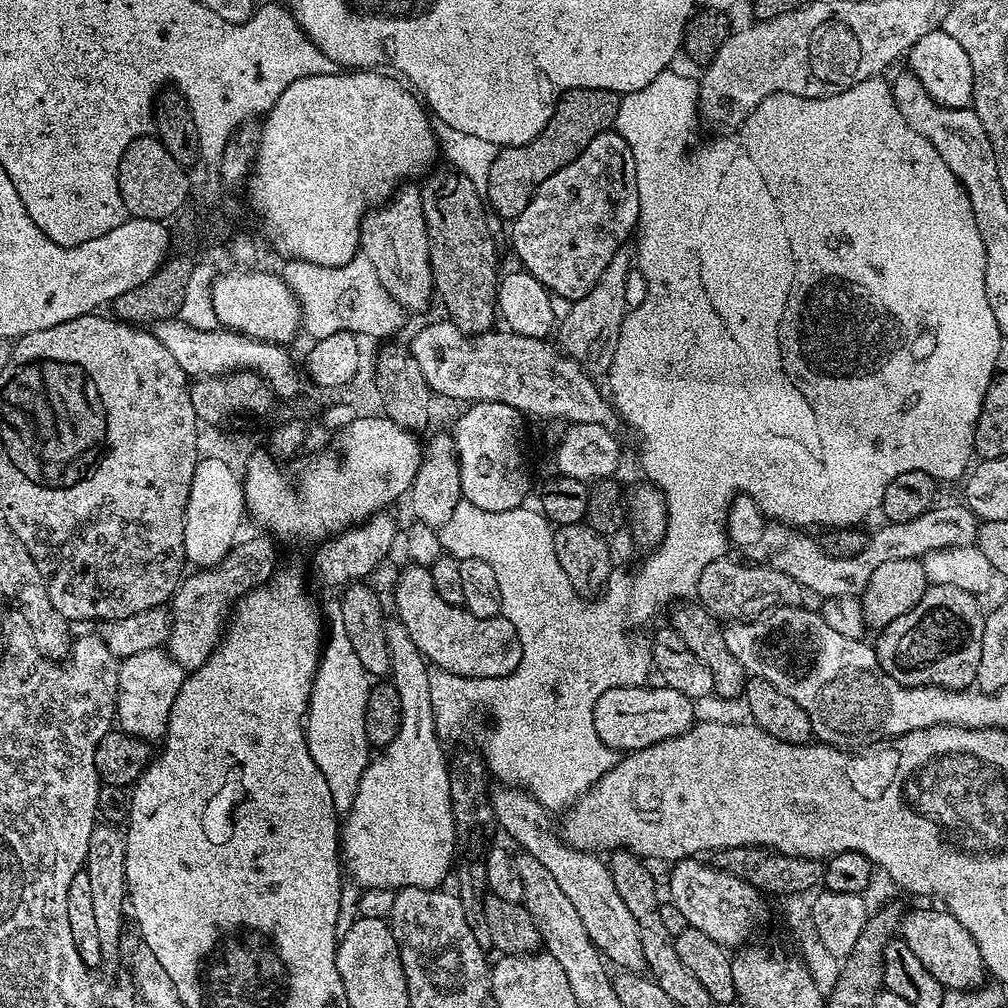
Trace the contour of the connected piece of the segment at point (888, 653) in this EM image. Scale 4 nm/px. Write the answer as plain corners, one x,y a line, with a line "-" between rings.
929,584
922,598
902,618
894,618
884,628
879,629
877,640
874,640
876,657
898,682
907,688
945,688
951,692
963,692
976,684
978,662
982,662
982,630
984,629
985,609
980,609
981,602
975,595
956,586

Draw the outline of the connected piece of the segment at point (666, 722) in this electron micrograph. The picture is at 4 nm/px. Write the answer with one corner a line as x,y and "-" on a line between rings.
667,686
652,687
611,688
598,698
594,706
594,730
613,752
627,754
649,748
682,734
697,719
697,705
689,696

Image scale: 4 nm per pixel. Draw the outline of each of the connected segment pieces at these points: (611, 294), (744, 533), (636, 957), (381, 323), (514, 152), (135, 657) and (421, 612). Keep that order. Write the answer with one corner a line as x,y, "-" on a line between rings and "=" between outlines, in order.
622,250
614,254
610,266
581,300
575,301
568,309
568,315
558,324
560,344
564,355
576,360
581,368
593,378
603,377
614,362
614,350
618,350
618,334
622,322
630,311
628,304
628,267
633,267
634,256
631,251
=
743,494
736,497
728,511
727,534
733,549
741,552
743,559
776,569
794,578
809,593
817,592
820,598
855,596
863,593
870,582
870,574
882,566
882,562
895,560
920,560
928,553
942,548
966,547
977,543
978,518
963,502
948,504
945,508
933,506
910,522
883,525
869,535
866,550
854,554
854,558
830,558
804,530
797,530
777,520
769,520
754,501
=
515,786
497,787
497,792
490,797
492,813
501,829
508,831
512,840
517,840
523,851
530,853
550,874
554,874
554,882
558,882
562,894
570,898
578,918
582,918
582,926
586,926
586,934
590,934
590,942
599,950
605,961
612,960
616,966
628,970
640,970
645,967
642,952
642,937
638,934
638,922
634,914
626,907
626,902
618,895
614,887
612,872
607,863
595,852
583,852
572,848
559,835
548,832
549,813
527,792
=
357,254
353,260
337,268
318,266
314,262
302,262
297,259
284,260
281,265
278,274
294,294
300,307
303,331
308,331
313,341
326,338
330,334
338,334
339,331
352,332
360,338
392,338
404,324
404,308
394,302
394,298
390,298
386,286
378,282
374,266
370,266
363,254
=
601,88
568,89
559,100
555,101
550,122
533,140
522,146
500,148
497,151
494,166
490,166
490,174
486,185
487,207
493,213
496,211
505,222
516,220
518,214
522,214
522,210
526,210
526,206
538,190
538,186
542,186
542,182
546,182
546,178
550,178
550,174
558,174
558,170
562,170
570,162
574,162
574,158
578,158
578,154
582,154
582,150
586,150
586,146
590,146
593,138
598,134
609,131
615,125
620,102
621,97
610,90
602,90
=
155,648
130,654
120,660
116,687
116,720
119,731
149,742
163,741
168,732
170,710
186,673
174,662
167,651
=
409,563
408,569
396,580
396,612
395,619
406,626
406,634
410,634
414,646
429,665
440,668
450,676
462,676
470,680
485,680
486,678
502,678
508,676
518,666
522,658
522,646
518,642
518,634
509,620
503,615
494,618
478,618
470,614
468,609
445,602
438,590
434,590
434,578
427,567

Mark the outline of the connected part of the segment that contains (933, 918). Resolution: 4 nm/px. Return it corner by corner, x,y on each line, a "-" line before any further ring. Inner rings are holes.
916,908
913,912
910,910
903,913
903,921
899,927
899,935
914,950
914,955
938,982
943,984
948,990
968,990
981,983
980,979
985,979
986,969
984,959
978,950
978,942
946,910
936,908
-
940,911
940,912
939,912

